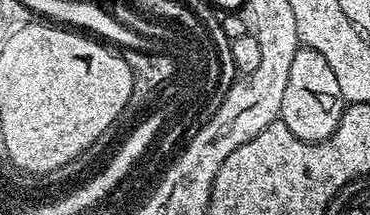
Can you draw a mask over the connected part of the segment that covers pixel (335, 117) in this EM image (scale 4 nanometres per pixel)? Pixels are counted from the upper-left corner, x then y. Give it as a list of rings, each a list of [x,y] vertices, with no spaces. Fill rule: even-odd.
[[[304,45],[298,47],[291,60],[287,89],[283,92],[280,122],[285,123],[295,137],[308,143],[318,143],[335,133],[335,125],[339,125],[339,117],[345,112],[346,106],[339,89],[339,80],[331,70],[331,65],[327,65],[323,53]]]

